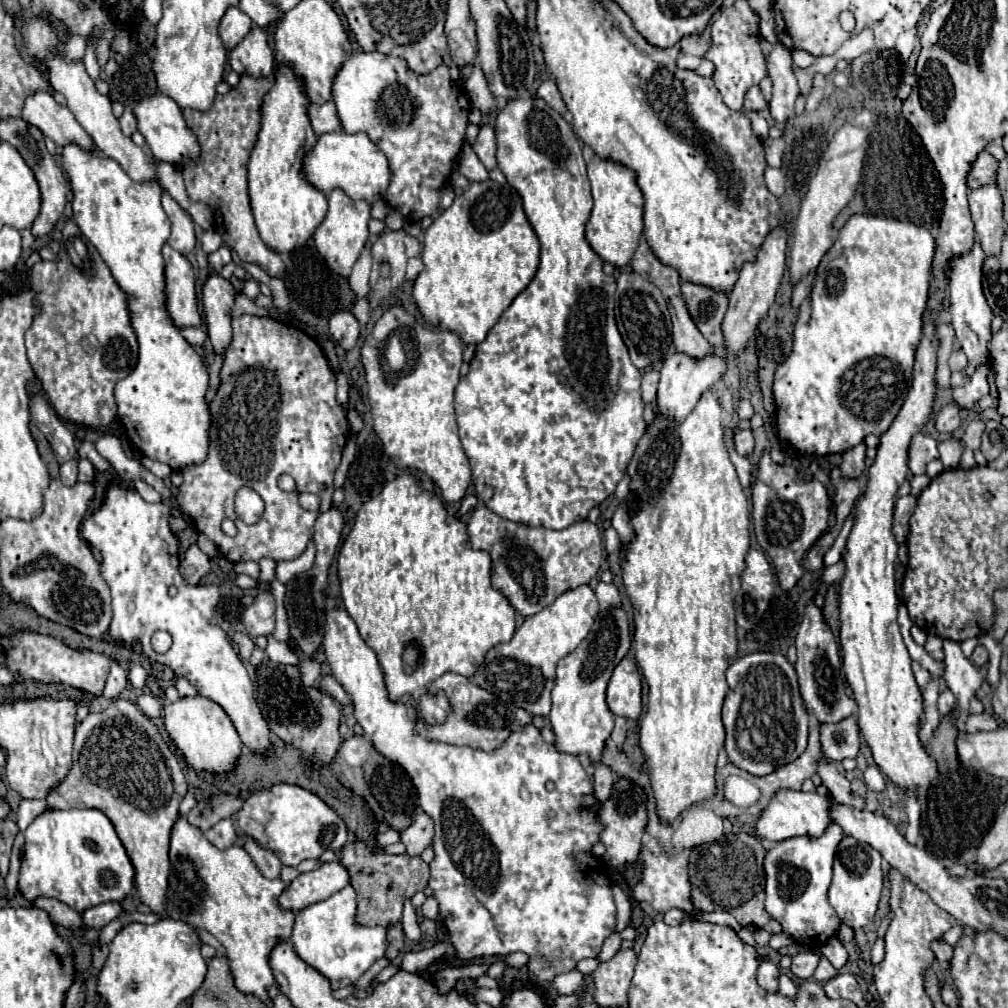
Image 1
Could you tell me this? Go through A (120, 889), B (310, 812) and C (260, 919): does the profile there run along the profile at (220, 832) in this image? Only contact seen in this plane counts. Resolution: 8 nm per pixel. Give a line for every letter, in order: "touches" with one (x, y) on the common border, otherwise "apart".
A: apart
B: touches (237, 828)
C: touches (215, 845)

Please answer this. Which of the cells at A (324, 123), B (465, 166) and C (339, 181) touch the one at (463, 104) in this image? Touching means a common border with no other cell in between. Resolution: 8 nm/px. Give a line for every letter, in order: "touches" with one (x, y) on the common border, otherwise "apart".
A: touches (336, 113)
B: touches (458, 157)
C: touches (379, 150)

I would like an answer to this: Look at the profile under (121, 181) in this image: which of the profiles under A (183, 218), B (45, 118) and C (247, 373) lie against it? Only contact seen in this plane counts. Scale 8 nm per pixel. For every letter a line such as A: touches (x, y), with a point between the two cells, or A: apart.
A: touches (165, 214)
B: touches (79, 144)
C: touches (207, 438)

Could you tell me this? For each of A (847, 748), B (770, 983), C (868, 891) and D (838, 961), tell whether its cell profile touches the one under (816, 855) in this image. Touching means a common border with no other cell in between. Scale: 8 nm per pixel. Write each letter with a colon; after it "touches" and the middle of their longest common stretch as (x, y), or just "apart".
A: apart
B: apart
C: touches (831, 881)
D: touches (827, 941)

